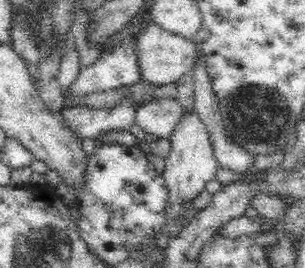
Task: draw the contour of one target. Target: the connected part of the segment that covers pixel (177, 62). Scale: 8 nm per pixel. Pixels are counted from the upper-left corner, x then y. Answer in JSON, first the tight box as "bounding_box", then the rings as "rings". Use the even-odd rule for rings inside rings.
{"bounding_box":[137,21,200,85],"rings":[[[149,21],[142,30],[137,44],[138,64],[142,68],[142,76],[144,76],[144,81],[152,85],[180,82],[181,77],[193,67],[194,57],[200,52],[197,43],[192,38],[184,38],[182,35],[166,31],[152,21]]]}

